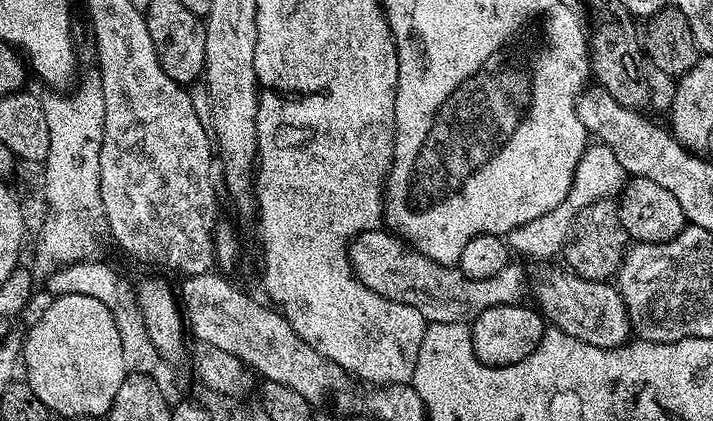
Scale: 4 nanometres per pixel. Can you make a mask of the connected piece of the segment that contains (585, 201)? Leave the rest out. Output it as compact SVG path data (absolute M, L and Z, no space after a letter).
M599 142L589 143L584 149L582 158L574 170L574 178L564 201L554 210L518 226L507 233L506 243L513 253L522 252L530 256L552 256L563 249L566 238L570 234L570 226L578 214L586 206L599 200L619 197L624 191L626 173L624 167L614 158L614 150Z

